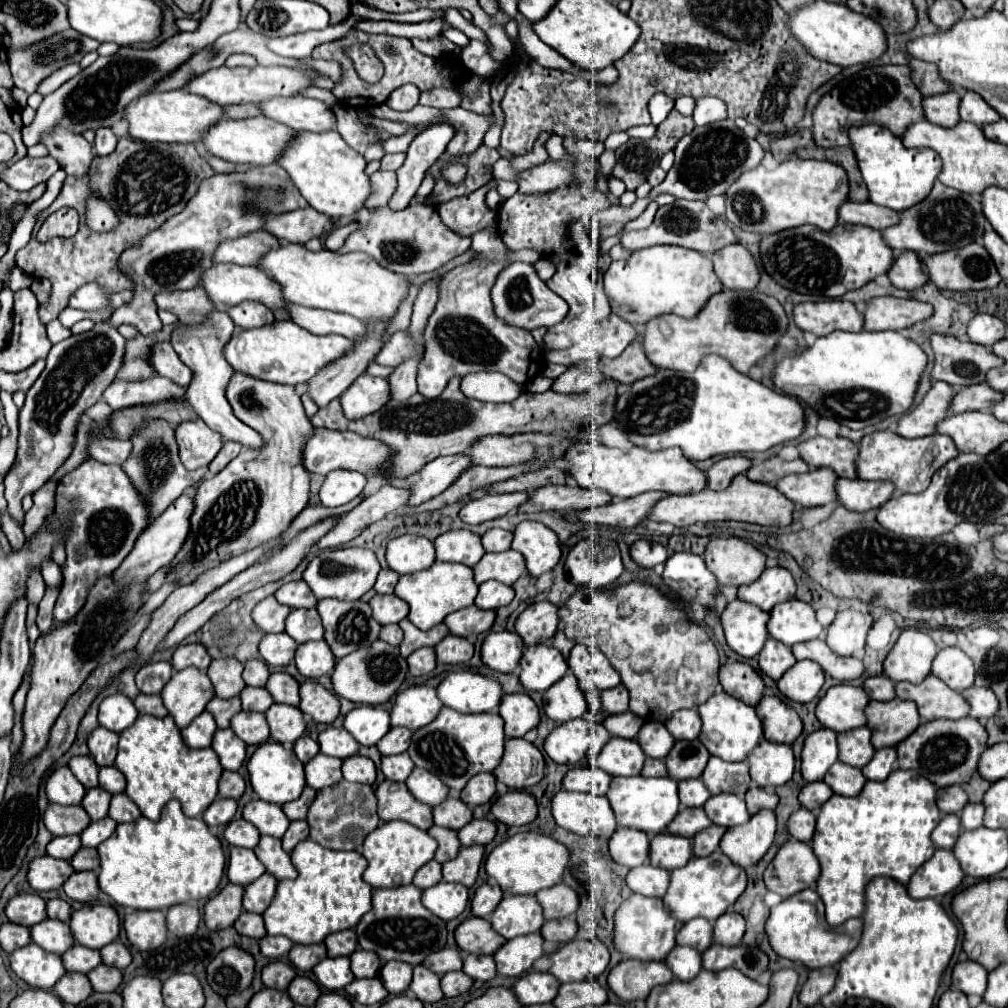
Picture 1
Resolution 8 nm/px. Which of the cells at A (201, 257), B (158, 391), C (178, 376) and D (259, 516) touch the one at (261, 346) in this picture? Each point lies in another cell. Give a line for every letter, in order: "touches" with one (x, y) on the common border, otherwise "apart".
A: apart
B: apart
C: apart
D: touches (265, 379)

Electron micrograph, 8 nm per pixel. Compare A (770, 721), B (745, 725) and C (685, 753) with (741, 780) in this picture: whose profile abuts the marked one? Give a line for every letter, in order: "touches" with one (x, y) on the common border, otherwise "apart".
A: apart
B: touches (728, 760)
C: touches (705, 766)

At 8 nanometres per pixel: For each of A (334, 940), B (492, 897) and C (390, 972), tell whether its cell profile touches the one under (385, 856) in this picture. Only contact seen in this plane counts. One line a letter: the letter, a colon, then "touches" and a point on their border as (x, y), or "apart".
A: apart
B: apart
C: apart

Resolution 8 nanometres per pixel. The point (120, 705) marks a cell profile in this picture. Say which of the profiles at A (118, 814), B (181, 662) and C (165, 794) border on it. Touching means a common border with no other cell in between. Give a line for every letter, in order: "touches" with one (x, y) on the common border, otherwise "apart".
A: apart
B: apart
C: touches (131, 724)

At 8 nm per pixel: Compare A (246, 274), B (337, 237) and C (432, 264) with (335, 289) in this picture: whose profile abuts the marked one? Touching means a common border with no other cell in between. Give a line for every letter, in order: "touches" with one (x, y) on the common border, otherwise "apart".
A: touches (274, 282)
B: touches (331, 250)
C: touches (377, 261)

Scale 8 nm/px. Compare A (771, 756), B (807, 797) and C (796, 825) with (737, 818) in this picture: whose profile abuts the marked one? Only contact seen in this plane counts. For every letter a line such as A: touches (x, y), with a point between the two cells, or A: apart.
A: apart
B: apart
C: apart

